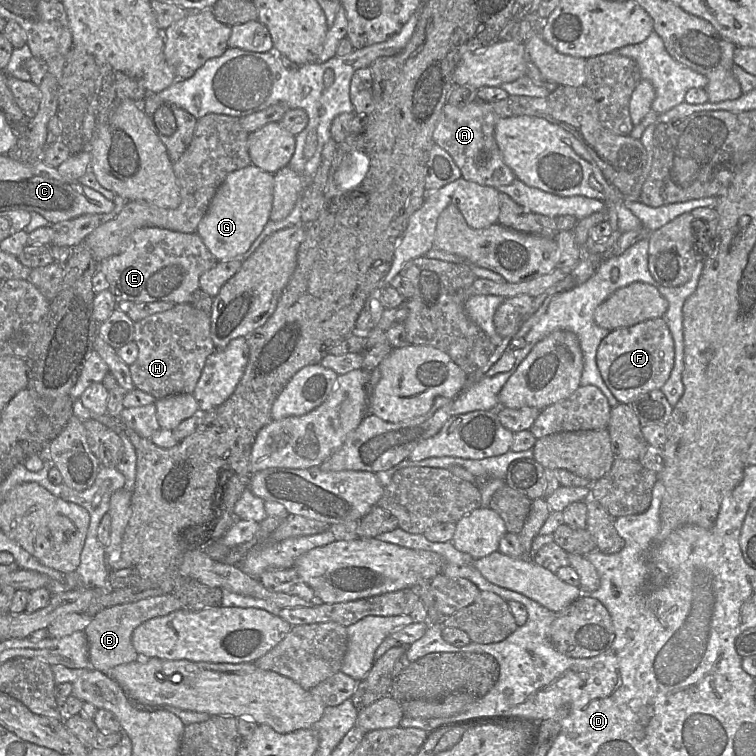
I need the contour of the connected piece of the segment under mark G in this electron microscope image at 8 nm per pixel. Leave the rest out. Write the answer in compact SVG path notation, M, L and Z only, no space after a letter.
M250 165L230 173L217 189L196 233L217 261L240 258L270 221L274 174Z

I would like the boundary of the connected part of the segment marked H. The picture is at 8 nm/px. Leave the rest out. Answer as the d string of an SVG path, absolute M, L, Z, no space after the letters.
M176 304L172 309L148 316L134 325L138 357L129 366L135 388L151 394L156 400L173 394L192 394L206 359L215 351L211 339L210 313L191 304Z

